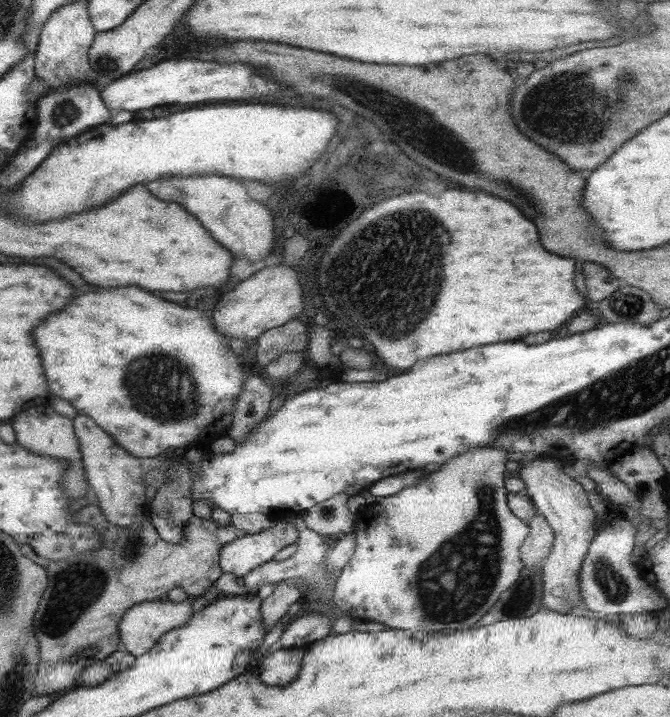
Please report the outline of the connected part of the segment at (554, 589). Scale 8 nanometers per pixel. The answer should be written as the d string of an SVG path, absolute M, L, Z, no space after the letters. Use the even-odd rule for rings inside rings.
M535 458L523 461L519 466L519 478L530 502L538 515L552 528L554 541L549 555L540 563L540 575L543 580L541 608L565 614L571 607L582 605L578 587L578 572L581 561L596 533L597 522L593 510L589 507L584 490L570 476L561 472L561 462L557 458Z

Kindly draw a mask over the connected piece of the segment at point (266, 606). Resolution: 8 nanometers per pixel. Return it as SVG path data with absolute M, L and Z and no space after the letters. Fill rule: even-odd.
M294 580L278 582L273 592L261 601L259 610L265 633L278 624L289 604L293 604L300 597L298 585Z

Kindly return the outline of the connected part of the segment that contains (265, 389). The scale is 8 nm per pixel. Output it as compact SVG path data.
M244 372L242 390L236 396L234 410L232 410L232 423L226 430L227 438L234 442L242 442L252 428L255 429L260 420L268 414L269 402L273 395L271 388L263 379Z

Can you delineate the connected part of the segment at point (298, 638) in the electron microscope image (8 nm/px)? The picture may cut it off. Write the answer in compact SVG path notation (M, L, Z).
M315 611L311 614L303 615L285 627L279 640L266 648L262 658L279 649L288 649L289 647L303 648L308 643L331 634L330 630L331 623L322 613Z

